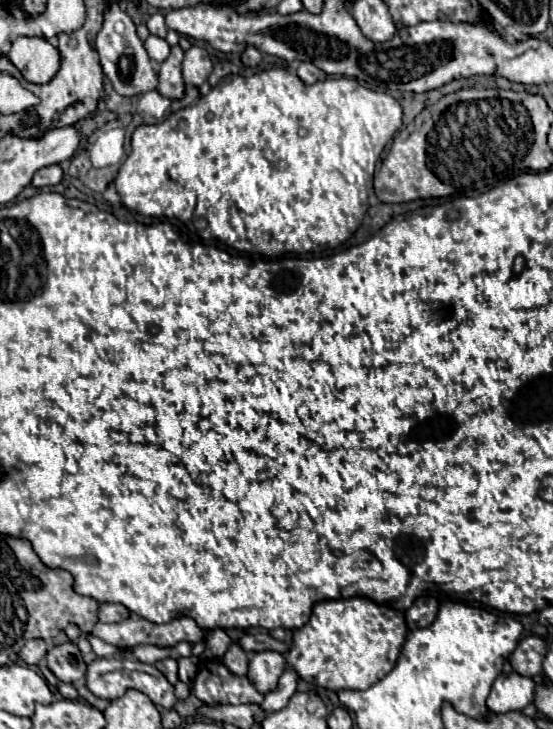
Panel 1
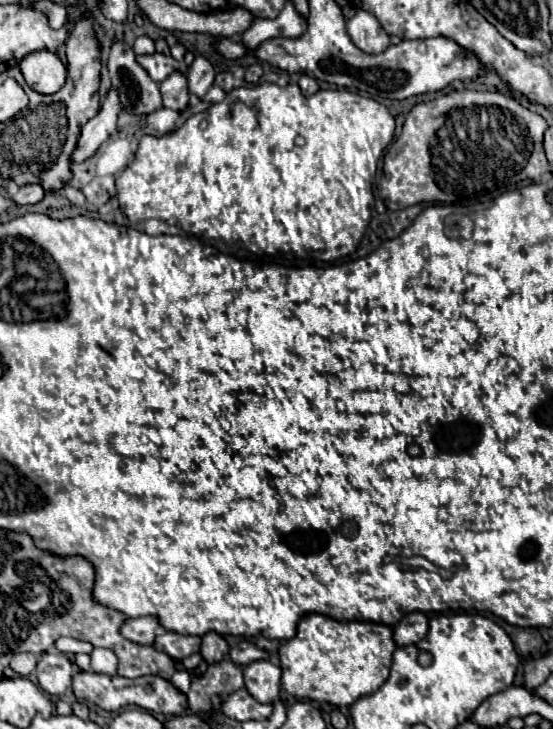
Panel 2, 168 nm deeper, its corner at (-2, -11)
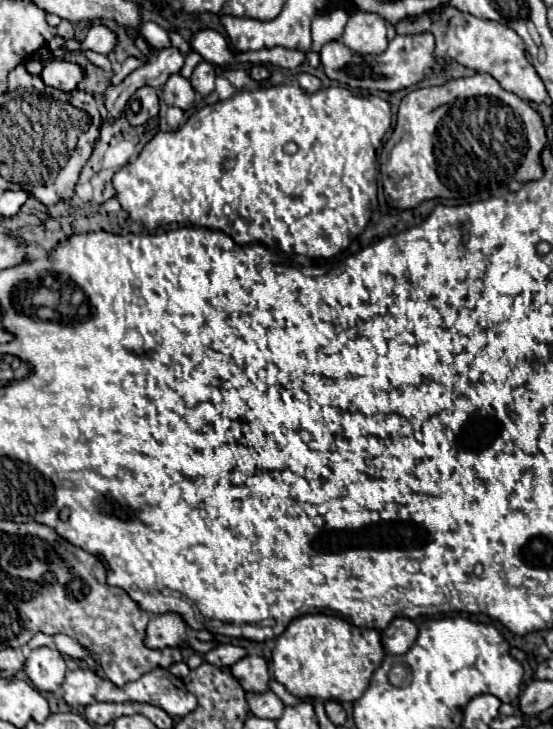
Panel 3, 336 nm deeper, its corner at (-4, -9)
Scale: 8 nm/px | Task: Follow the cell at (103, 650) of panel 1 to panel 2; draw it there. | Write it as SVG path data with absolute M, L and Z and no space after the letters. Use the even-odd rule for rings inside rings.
M57 638L53 644L53 650L59 650L63 654L79 654L79 652L91 652L93 646L83 642L83 640L75 640L75 638Z

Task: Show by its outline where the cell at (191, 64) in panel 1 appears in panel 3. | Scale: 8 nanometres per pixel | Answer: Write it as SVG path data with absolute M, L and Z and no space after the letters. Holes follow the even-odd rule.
M199 62L197 68L193 70L193 76L191 76L191 86L195 92L199 92L201 96L207 96L215 90L215 68L213 64L209 62Z

